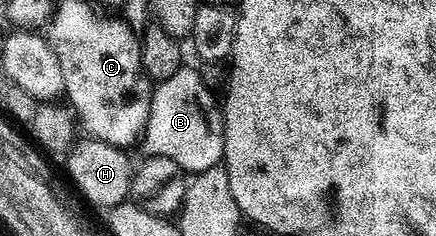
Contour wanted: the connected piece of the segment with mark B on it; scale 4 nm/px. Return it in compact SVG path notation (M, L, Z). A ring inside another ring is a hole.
M182 65L172 77L159 82L153 88L150 96L150 112L146 126L140 136L140 146L146 150L147 156L168 157L168 161L176 161L183 171L197 173L212 169L222 163L222 150L224 149L224 133L218 124L218 111L206 95L207 80L202 80L188 65Z

